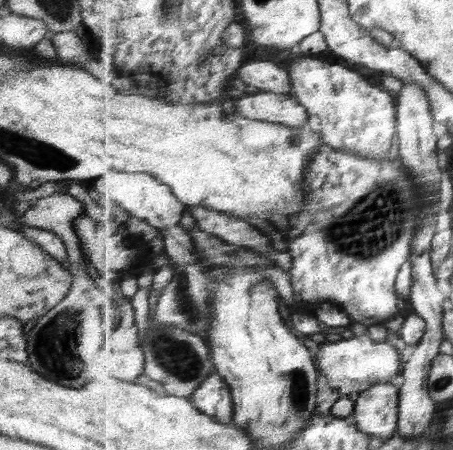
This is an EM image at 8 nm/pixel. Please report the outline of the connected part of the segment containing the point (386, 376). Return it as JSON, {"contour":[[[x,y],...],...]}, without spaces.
{"contour":[[[369,334],[357,335],[337,342],[324,341],[321,350],[315,356],[319,370],[327,378],[331,388],[338,389],[343,396],[363,393],[379,383],[396,382],[404,372],[406,362],[401,357],[402,352],[397,346],[371,340]]]}

